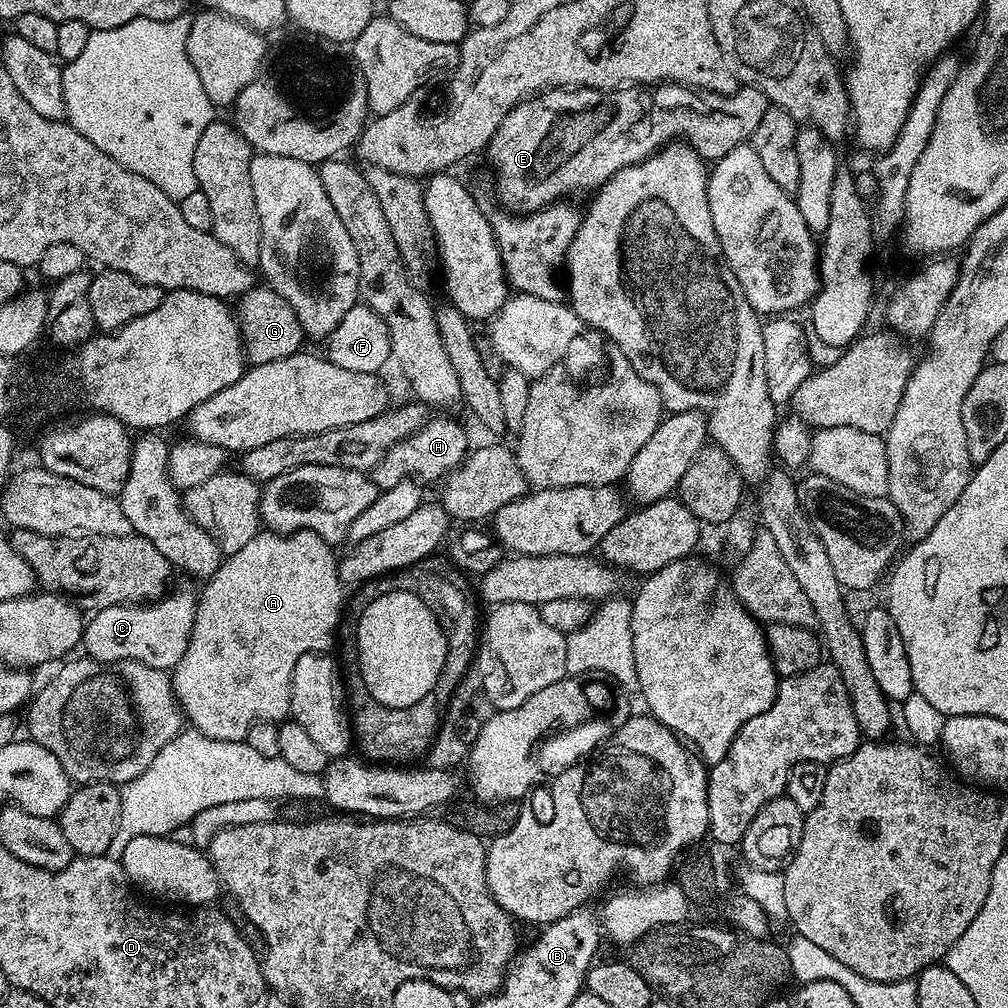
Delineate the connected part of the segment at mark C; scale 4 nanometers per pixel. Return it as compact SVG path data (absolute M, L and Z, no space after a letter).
M180 584L171 589L167 594L160 597L158 600L154 600L145 603L143 606L139 604L119 604L118 606L108 606L106 608L97 608L87 617L84 625L84 638L82 641L82 648L85 652L87 659L97 660L99 664L117 664L123 660L133 660L134 662L142 662L146 666L151 668L162 668L165 670L171 670L175 668L176 663L182 658L182 654L186 654L186 646L190 642L190 634L192 633L192 627L194 626L194 618L196 617L196 602L198 599L197 589L192 589L188 584Z

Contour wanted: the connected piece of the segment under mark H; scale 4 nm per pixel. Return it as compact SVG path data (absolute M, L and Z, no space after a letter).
M429 418L409 440L395 444L382 458L382 462L376 464L370 475L377 489L380 490L398 486L398 482L409 478L415 478L425 485L432 484L435 480L443 481L448 473L460 467L469 451L468 436L464 433L462 425L455 424L452 420Z

